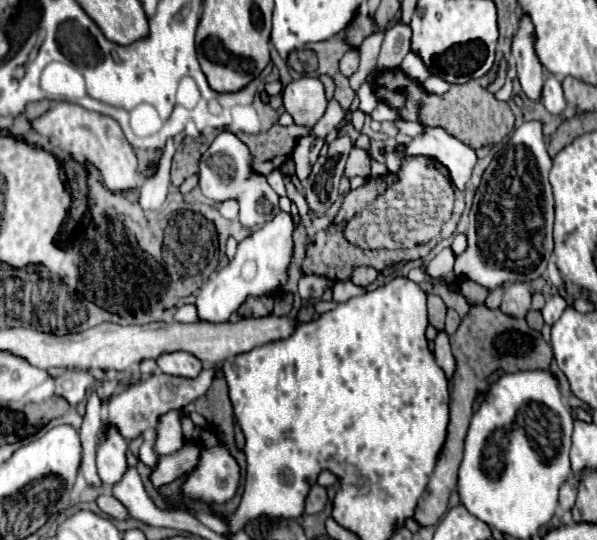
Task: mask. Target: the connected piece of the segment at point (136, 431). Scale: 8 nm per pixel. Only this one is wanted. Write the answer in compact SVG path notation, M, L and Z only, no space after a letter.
M204 369L196 379L176 379L172 375L154 373L150 379L128 387L126 391L122 391L120 395L116 395L116 397L112 397L108 401L106 417L102 419L102 435L100 435L100 439L104 439L104 435L106 435L106 431L110 427L116 427L124 439L140 437L146 431L146 427L156 429L160 415L164 415L164 413L168 413L172 409L182 409L188 403L192 403L194 399L202 397L210 387L212 375L214 375L214 369Z

